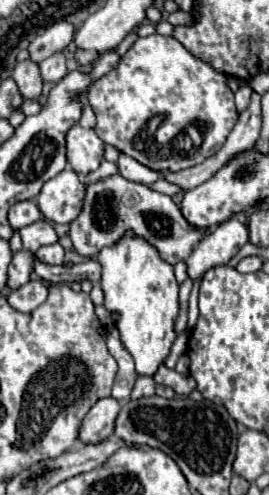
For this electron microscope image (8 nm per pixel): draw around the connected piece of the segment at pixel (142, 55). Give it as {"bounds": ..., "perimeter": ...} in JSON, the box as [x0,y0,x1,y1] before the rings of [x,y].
{"bounds":[88,33,238,173],"perimeter":[[[158,33],[138,39],[118,67],[94,81],[88,101],[98,121],[96,135],[158,173],[176,173],[214,155],[238,119],[226,75],[200,63],[174,37]]]}

